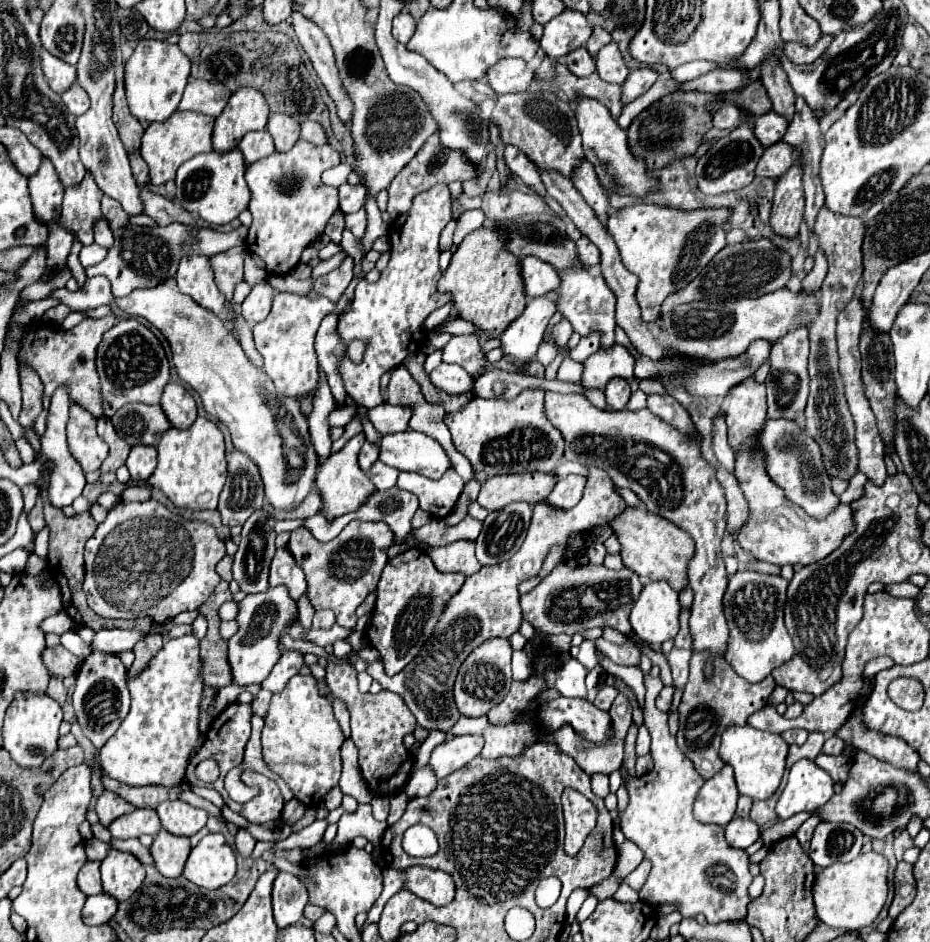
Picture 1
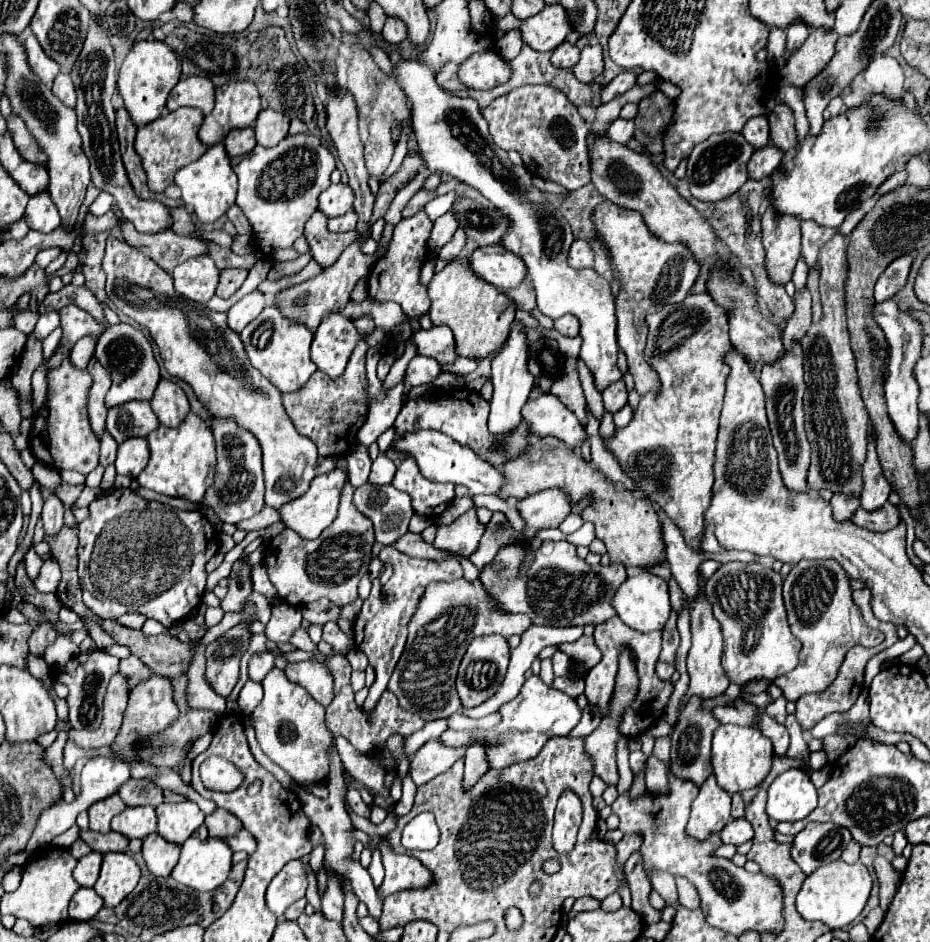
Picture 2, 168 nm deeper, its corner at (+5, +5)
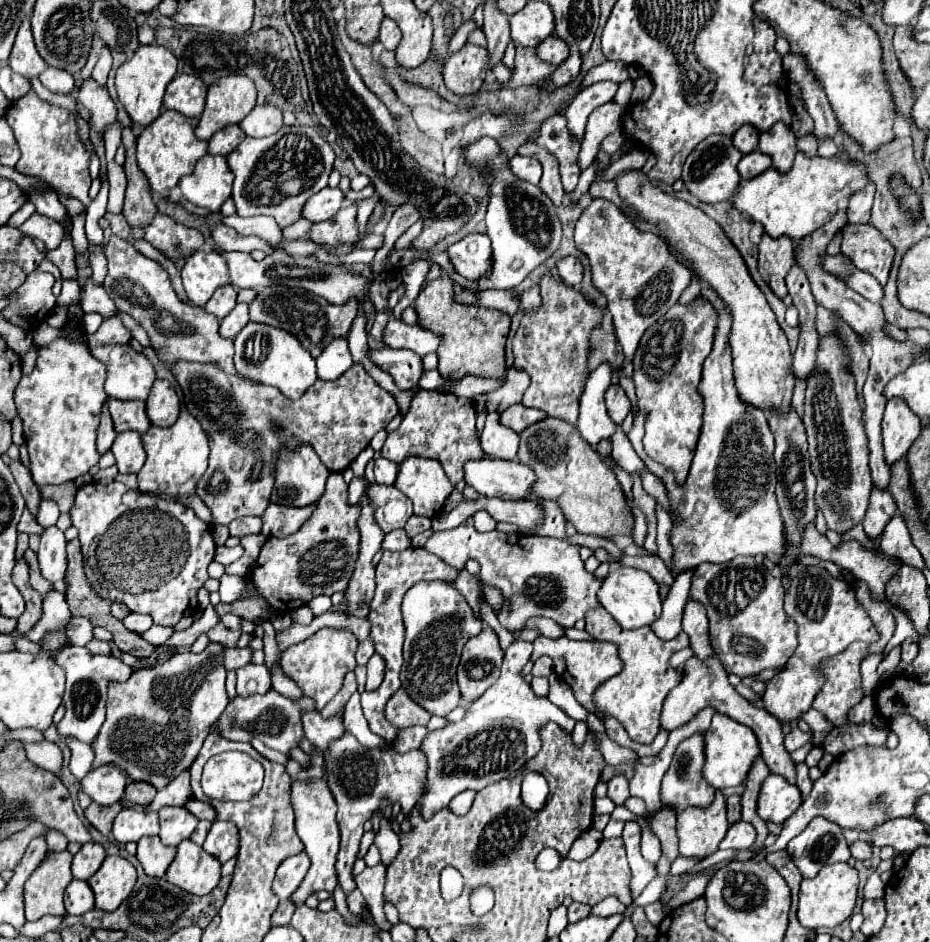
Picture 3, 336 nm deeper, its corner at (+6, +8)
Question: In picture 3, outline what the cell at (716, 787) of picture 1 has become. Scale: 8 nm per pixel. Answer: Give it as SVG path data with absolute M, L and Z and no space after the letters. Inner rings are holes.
M717 791L709 809L685 809L685 813L677 817L679 853L693 859L713 855L729 829L725 811L725 797L721 791Z

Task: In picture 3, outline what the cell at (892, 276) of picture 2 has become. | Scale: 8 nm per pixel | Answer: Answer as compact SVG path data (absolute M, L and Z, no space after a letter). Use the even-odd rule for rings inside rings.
M869 223L845 225L841 233L841 253L849 257L857 269L869 271L881 285L885 285L895 253L891 243L885 241L883 235Z

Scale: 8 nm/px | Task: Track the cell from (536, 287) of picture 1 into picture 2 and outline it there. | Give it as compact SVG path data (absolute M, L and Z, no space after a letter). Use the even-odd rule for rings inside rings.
M494 244L490 248L478 248L470 256L472 268L480 272L484 280L494 284L500 290L510 290L526 282L528 270L526 264L514 254L508 252L502 244Z

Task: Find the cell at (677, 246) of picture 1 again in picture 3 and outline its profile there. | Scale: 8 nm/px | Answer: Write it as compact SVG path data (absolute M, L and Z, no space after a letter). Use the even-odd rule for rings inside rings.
M593 199L581 213L575 225L575 247L591 263L593 287L607 297L607 311L613 317L617 343L621 345L623 355L631 361L641 335L669 311L671 303L677 303L691 281L691 271L669 255L667 243L661 237L637 231L633 221L605 199Z

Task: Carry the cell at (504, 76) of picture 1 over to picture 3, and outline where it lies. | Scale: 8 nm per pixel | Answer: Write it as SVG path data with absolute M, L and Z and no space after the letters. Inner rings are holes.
M465 43L459 51L451 53L445 59L443 67L445 87L455 95L469 95L479 91L487 75L485 61L487 61L485 47Z

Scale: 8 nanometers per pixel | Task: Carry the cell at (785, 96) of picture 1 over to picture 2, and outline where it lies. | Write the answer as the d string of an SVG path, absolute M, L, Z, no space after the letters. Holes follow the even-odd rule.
M778 102L772 108L768 122L772 144L782 148L784 152L792 150L796 146L796 132L794 132L794 114L790 112L790 108L786 108L784 102Z

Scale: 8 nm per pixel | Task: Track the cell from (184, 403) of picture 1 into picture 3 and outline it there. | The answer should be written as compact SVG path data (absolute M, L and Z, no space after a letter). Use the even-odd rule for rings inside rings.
M157 379L153 383L145 411L147 411L151 425L157 425L157 427L171 427L177 421L179 397L169 381Z

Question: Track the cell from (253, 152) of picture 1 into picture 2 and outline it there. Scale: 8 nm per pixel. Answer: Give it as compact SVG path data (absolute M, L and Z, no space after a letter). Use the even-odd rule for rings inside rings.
M240 128L240 130L232 130L226 140L224 140L224 146L226 146L226 152L230 158L234 156L244 156L248 154L256 144L256 136L254 136L254 128Z

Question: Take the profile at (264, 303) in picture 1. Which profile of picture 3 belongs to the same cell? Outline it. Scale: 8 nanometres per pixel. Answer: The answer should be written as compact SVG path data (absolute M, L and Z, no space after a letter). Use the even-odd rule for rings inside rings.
M239 303L239 305L235 305L235 309L221 321L221 325L219 325L219 335L233 339L247 323L249 323L249 305L247 305L247 303Z

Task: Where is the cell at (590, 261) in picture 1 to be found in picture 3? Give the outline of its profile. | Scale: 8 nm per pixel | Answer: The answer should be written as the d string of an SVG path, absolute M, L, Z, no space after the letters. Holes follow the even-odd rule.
M565 257L557 263L557 271L559 271L559 277L565 285L569 287L577 287L583 279L583 265L577 257Z

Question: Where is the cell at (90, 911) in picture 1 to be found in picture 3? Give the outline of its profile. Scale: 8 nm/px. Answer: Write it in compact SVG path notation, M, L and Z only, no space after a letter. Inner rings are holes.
M73 879L65 889L65 909L69 915L81 915L95 907L93 891L89 889L87 881Z

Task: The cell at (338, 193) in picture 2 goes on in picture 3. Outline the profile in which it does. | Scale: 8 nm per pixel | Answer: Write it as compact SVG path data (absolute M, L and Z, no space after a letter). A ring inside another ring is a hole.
M325 187L319 193L315 193L313 197L307 199L307 203L303 205L301 217L313 223L321 223L327 221L329 217L333 217L337 213L337 209L343 207L343 193L335 187Z

